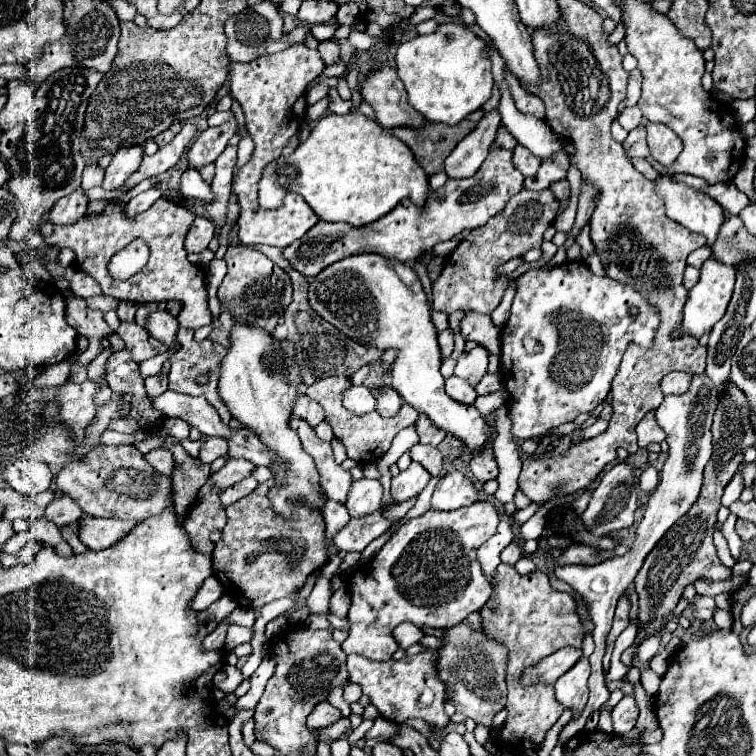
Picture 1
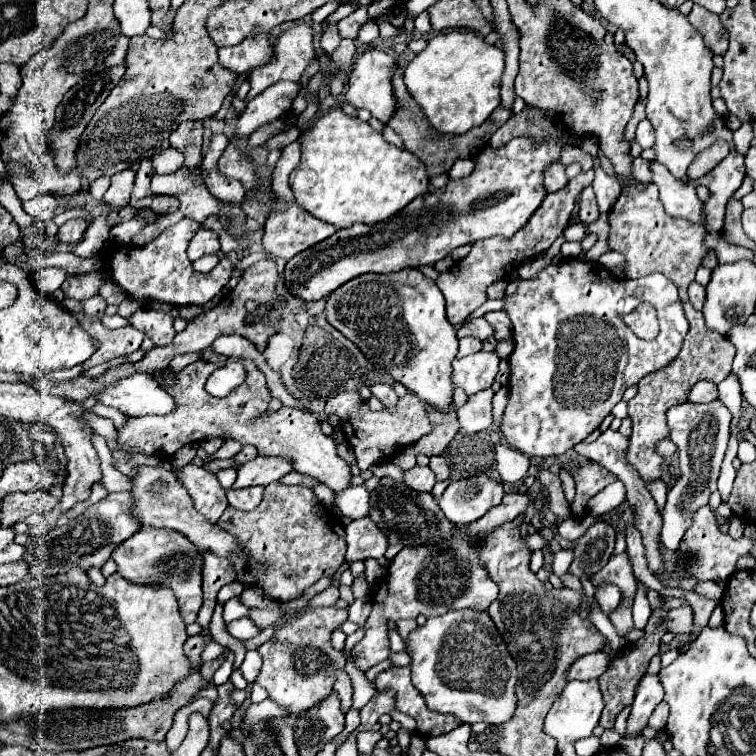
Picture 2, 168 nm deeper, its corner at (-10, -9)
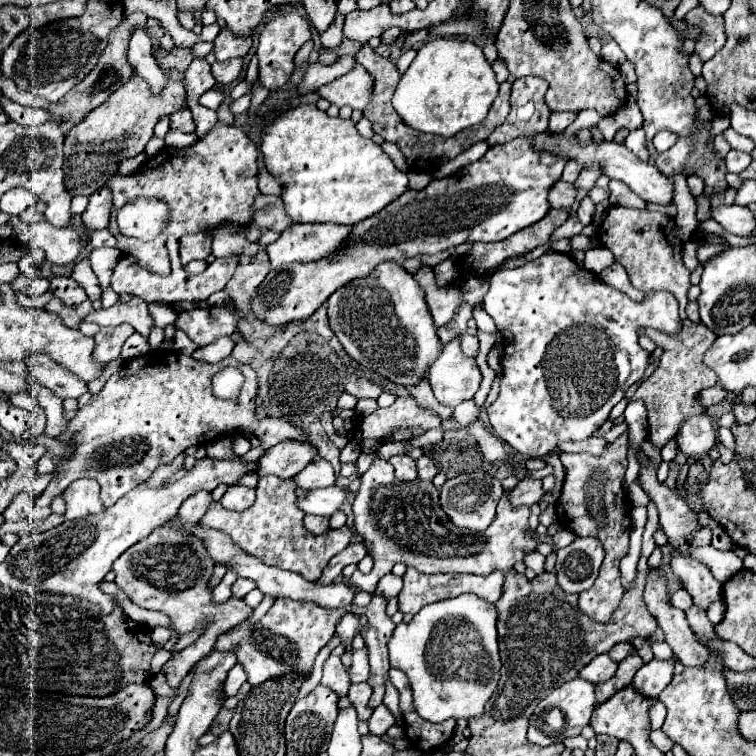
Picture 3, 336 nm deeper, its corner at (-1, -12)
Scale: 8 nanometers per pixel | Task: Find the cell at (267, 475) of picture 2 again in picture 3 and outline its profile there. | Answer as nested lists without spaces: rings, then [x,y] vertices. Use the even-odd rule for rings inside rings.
[[[284,440],[270,448],[258,460],[258,476],[276,474],[278,478],[294,478],[300,470],[304,470],[314,458],[318,450],[312,442],[302,440]]]

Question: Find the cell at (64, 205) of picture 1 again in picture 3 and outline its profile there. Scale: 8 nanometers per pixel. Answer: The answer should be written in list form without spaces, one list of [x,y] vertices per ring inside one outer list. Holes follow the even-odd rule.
[[[38,222],[28,227],[25,242],[30,242],[33,247],[42,248],[50,264],[66,266],[76,262],[82,250],[82,240],[74,228],[54,228],[48,222]]]

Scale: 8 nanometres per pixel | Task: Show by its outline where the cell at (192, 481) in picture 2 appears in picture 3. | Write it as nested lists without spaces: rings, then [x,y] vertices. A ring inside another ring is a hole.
[[[198,492],[198,496],[190,496],[190,500],[186,500],[186,504],[180,506],[176,516],[182,522],[196,524],[204,516],[204,512],[210,506],[210,502],[212,502],[212,496],[208,492]]]

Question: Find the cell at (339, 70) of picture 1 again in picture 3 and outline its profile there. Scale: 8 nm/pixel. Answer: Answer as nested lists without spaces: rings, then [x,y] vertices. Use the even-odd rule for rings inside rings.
[[[336,12],[336,18],[334,18],[334,22],[330,24],[330,28],[326,30],[326,32],[322,32],[322,44],[326,46],[326,48],[336,48],[340,42],[342,42],[342,38],[344,38],[344,34],[342,34],[342,24],[344,24],[344,16],[340,14],[340,12]]]

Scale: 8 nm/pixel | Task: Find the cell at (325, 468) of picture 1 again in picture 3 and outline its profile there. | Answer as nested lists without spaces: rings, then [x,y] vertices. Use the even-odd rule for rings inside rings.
[[[152,350],[124,362],[118,372],[108,378],[100,394],[96,398],[92,396],[90,402],[68,420],[66,432],[58,436],[58,440],[68,444],[74,452],[64,456],[58,474],[34,500],[32,518],[48,518],[50,502],[78,480],[78,476],[98,480],[102,504],[108,508],[140,482],[148,480],[158,466],[170,464],[186,448],[208,444],[218,436],[244,436],[252,446],[262,448],[272,448],[284,440],[308,440],[308,436],[288,420],[268,416],[258,420],[254,416],[256,390],[256,372],[236,362],[232,356],[218,364],[208,364],[192,356],[176,354],[174,350]],[[228,366],[240,368],[246,378],[238,400],[224,400],[212,392],[212,376]]]

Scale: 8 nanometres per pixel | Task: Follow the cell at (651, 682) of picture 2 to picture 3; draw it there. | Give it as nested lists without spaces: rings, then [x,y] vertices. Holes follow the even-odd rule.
[[[674,656],[668,660],[652,658],[636,672],[632,684],[638,686],[638,692],[642,692],[644,696],[658,696],[674,676],[674,662],[676,662]]]

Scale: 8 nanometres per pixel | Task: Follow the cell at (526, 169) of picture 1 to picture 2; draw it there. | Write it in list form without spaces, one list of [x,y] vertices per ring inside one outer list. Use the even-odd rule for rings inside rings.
[[[553,161],[551,165],[547,165],[547,169],[543,171],[543,183],[547,191],[559,191],[563,189],[563,185],[567,185],[567,177],[565,177],[565,165],[559,161]]]

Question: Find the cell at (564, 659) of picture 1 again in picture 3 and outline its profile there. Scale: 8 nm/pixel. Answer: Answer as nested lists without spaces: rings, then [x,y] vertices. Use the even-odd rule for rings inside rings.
[[[598,654],[582,672],[580,672],[580,678],[592,682],[592,684],[600,684],[600,682],[606,682],[610,680],[614,674],[616,674],[616,668],[618,668],[618,662],[612,660],[608,654]]]

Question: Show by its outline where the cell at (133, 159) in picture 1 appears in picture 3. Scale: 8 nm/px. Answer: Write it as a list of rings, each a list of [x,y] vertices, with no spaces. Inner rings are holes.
[[[102,188],[90,196],[90,202],[86,210],[82,212],[82,222],[88,232],[104,230],[108,228],[108,218],[110,218],[110,208],[112,208],[112,196],[108,188]]]

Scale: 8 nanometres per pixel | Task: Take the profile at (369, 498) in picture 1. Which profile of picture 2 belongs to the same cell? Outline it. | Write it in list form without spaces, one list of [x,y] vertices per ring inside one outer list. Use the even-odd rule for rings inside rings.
[[[351,485],[351,489],[347,489],[347,493],[335,495],[335,505],[341,511],[341,515],[345,515],[349,519],[369,517],[369,511],[371,511],[369,491],[365,489],[365,485]]]

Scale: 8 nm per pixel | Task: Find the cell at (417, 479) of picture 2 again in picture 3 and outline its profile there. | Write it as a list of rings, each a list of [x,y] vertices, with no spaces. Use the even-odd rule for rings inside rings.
[[[396,454],[396,456],[390,456],[388,462],[394,466],[394,472],[398,476],[398,480],[416,480],[418,474],[416,474],[416,466],[414,466],[414,460],[410,456],[404,456],[404,454]]]

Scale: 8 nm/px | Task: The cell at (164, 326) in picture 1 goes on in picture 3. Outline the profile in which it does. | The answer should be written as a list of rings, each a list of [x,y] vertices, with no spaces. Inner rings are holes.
[[[132,296],[128,302],[116,302],[112,308],[94,310],[84,320],[96,322],[98,326],[118,326],[122,322],[128,322],[142,336],[148,336],[154,326],[152,316],[148,314],[148,304],[138,296]]]

